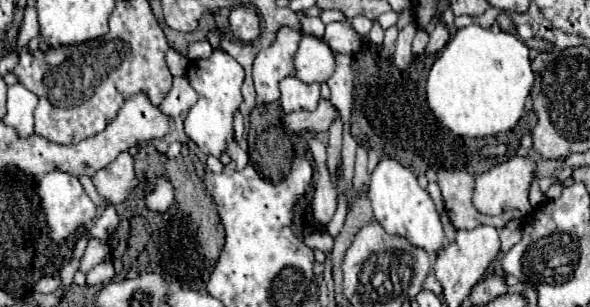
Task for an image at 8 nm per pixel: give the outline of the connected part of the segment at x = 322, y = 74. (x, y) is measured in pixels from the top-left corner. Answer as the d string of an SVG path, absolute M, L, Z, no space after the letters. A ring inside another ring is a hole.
M304 35L294 59L294 75L304 83L324 83L334 71L334 51L318 37Z

